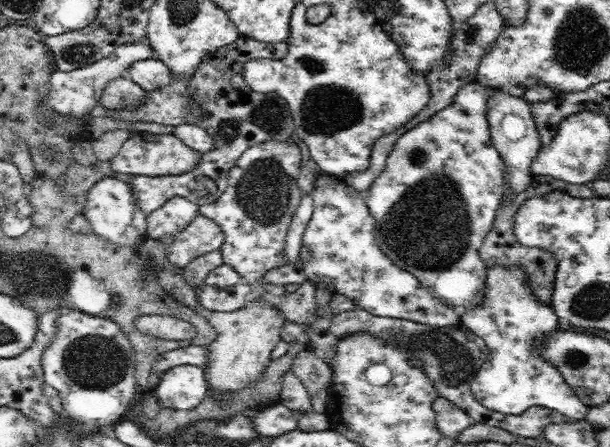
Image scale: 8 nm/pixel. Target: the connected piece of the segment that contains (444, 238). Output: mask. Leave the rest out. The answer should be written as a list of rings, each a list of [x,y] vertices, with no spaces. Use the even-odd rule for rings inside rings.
[[[479,82],[464,85],[459,90],[452,105],[448,105],[448,108],[442,109],[439,113],[436,113],[436,116],[430,117],[428,121],[418,123],[414,129],[403,133],[397,139],[398,141],[396,141],[392,153],[388,155],[388,161],[386,161],[384,171],[372,182],[369,189],[369,196],[366,199],[370,214],[375,220],[376,241],[381,247],[381,250],[398,267],[401,267],[408,273],[414,274],[420,280],[420,283],[432,293],[432,296],[457,310],[460,310],[460,307],[470,309],[483,302],[487,267],[480,259],[479,249],[484,243],[488,232],[494,226],[496,210],[502,206],[504,197],[506,197],[506,163],[491,143],[490,127],[488,126],[488,99],[490,99],[490,95],[492,95],[492,91],[494,90],[480,85]]]

